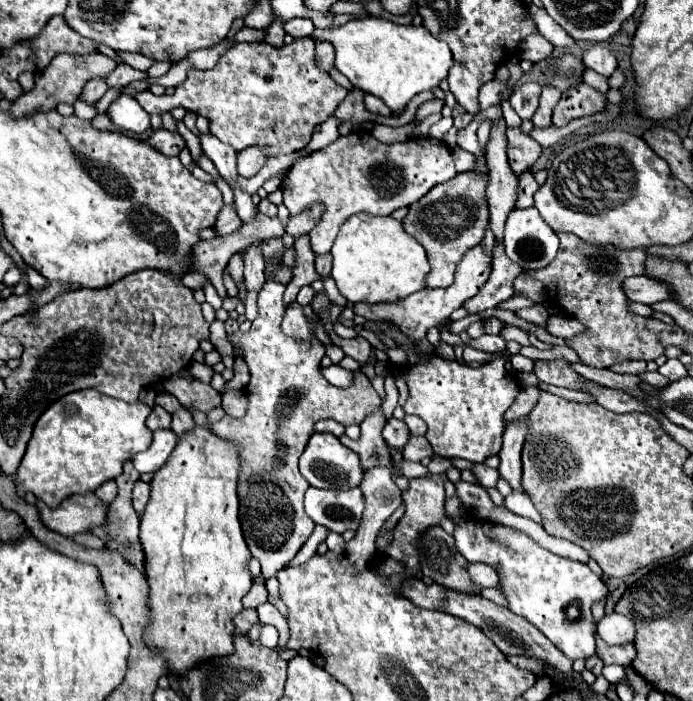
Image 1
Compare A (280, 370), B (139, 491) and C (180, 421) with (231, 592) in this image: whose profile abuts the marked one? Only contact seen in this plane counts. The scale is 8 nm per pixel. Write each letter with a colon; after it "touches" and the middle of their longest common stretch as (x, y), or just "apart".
A: touches (236, 487)
B: touches (148, 499)
C: touches (187, 431)

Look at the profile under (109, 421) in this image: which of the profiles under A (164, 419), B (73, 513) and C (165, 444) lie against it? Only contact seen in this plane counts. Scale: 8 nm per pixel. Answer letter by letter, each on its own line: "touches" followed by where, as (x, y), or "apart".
A: touches (146, 420)
B: touches (63, 499)
C: touches (146, 448)

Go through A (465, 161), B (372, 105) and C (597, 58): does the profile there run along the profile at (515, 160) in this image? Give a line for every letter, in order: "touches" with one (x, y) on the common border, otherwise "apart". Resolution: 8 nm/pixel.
A: apart
B: apart
C: apart

